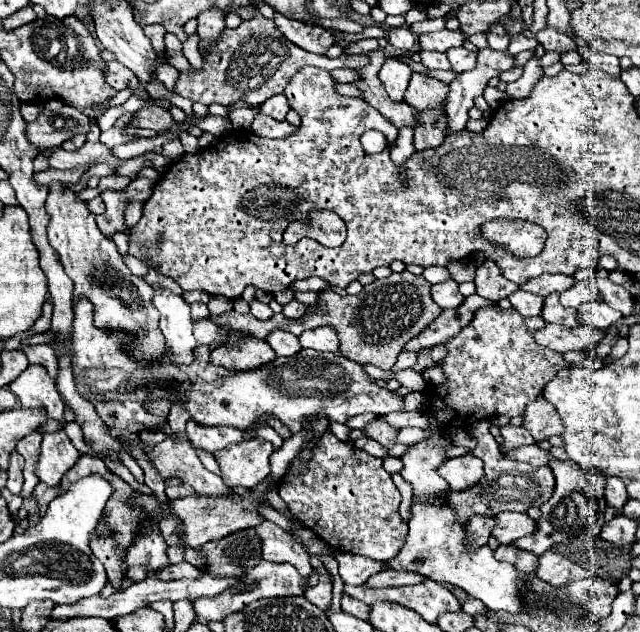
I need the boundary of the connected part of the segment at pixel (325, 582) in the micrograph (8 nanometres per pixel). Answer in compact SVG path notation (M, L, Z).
M318 566L316 574L318 574L318 584L312 590L308 590L304 596L318 608L326 610L326 606L330 606L332 600L332 578L328 576L328 570L324 566Z

